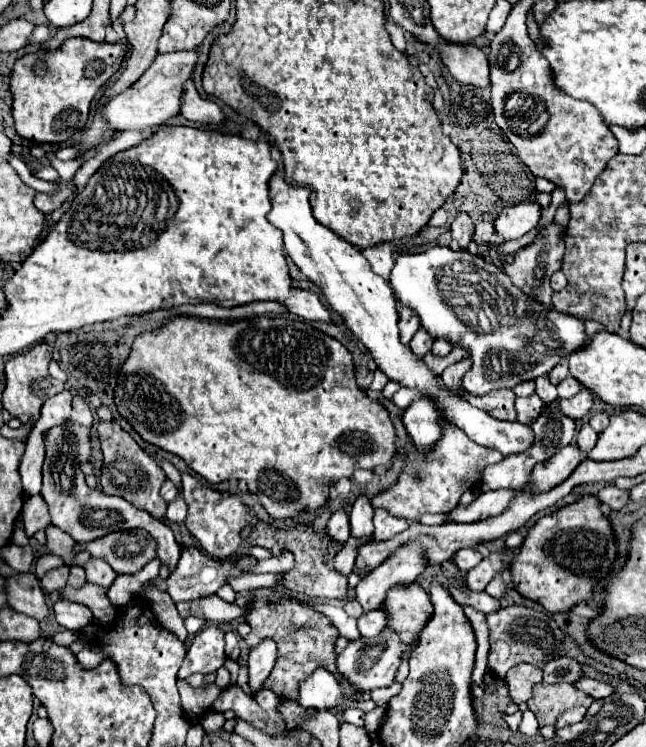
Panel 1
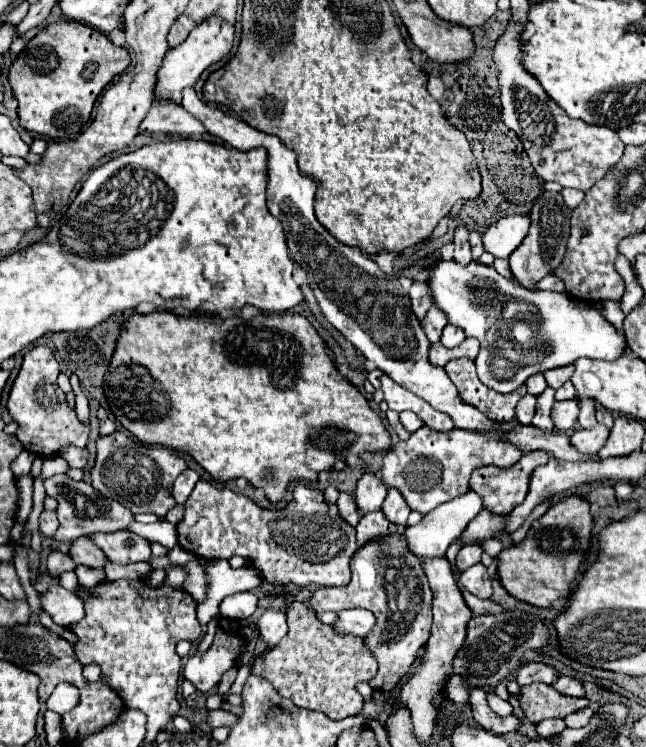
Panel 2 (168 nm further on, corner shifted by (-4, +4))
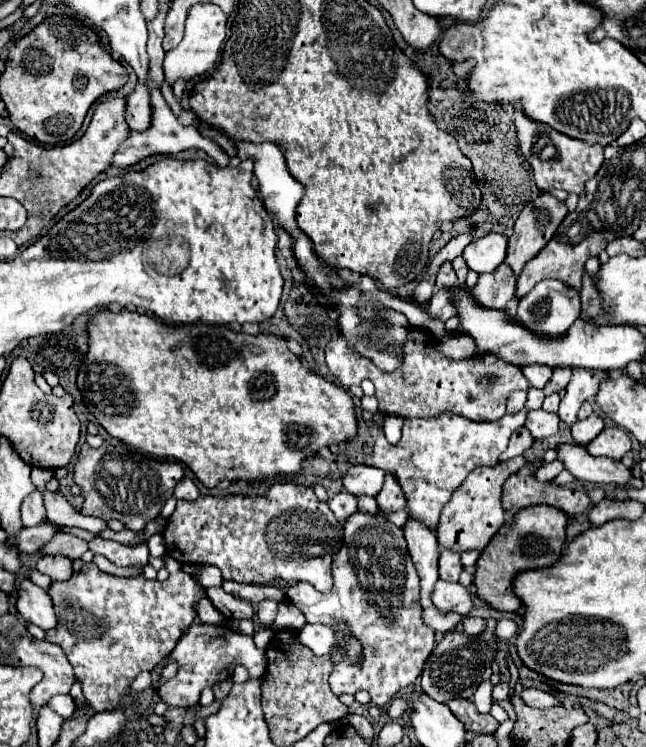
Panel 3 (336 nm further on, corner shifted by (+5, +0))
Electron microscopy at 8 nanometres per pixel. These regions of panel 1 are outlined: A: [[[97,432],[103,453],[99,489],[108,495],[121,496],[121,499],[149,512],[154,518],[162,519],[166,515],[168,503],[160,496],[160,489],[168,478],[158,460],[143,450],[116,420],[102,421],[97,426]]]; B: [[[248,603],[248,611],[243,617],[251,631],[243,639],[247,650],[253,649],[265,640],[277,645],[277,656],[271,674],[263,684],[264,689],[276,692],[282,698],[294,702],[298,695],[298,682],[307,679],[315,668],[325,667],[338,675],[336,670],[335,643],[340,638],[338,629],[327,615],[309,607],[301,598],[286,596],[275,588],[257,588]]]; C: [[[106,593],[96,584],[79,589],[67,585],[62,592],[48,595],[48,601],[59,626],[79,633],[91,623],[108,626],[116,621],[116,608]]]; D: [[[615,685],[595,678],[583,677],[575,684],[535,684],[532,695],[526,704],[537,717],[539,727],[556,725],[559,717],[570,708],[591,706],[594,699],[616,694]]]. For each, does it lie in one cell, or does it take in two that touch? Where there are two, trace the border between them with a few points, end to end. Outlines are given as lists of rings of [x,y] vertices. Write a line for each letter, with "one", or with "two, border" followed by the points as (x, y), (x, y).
A: one
B: one
C: two, border (51, 604), (60, 598), (82, 603), (92, 613), (94, 622)
D: two, border (574, 684), (575, 687), (590, 695), (593, 699)

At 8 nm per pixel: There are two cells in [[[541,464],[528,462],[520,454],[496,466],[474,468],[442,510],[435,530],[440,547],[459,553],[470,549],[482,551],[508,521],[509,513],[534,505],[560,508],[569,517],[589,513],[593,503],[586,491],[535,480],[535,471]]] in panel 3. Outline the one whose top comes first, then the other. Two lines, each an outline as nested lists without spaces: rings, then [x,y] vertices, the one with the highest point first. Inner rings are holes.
[[[520,454],[501,461],[501,464],[496,466],[474,468],[442,510],[435,530],[440,547],[459,553],[470,549],[482,551],[486,548],[493,536],[497,535],[498,530],[509,519],[508,511],[502,507],[504,483],[509,476],[526,467],[526,464],[529,462],[523,454]]]
[[[529,462],[529,464],[526,464],[526,467],[520,468],[518,472],[508,477],[503,487],[502,507],[506,509],[508,513],[534,505],[548,505],[550,507],[560,508],[563,512],[566,512],[569,517],[589,513],[589,510],[593,508],[593,503],[586,491],[574,489],[571,486],[558,486],[550,481],[541,483],[535,480],[535,471],[541,464],[542,462]]]

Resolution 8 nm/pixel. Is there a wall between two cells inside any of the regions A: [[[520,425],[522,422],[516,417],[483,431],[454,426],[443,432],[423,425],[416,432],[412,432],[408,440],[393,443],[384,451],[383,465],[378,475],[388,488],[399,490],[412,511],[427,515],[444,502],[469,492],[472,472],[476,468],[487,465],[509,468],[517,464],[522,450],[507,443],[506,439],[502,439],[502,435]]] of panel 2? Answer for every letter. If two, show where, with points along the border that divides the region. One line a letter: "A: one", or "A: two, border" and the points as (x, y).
A: one

